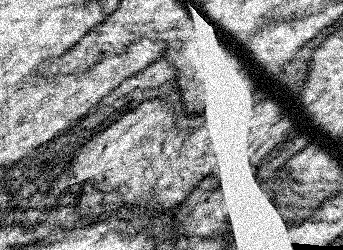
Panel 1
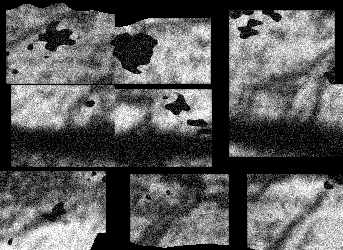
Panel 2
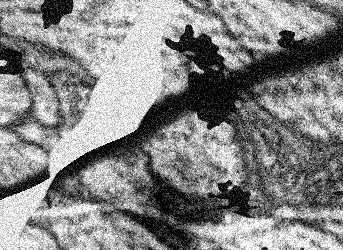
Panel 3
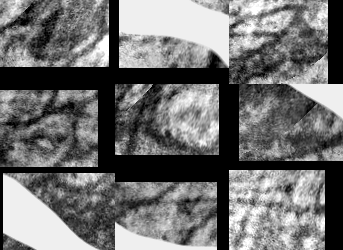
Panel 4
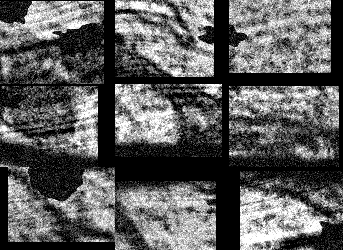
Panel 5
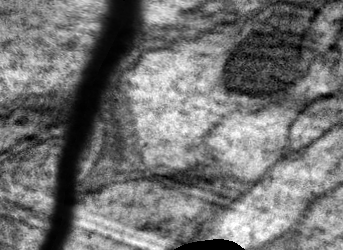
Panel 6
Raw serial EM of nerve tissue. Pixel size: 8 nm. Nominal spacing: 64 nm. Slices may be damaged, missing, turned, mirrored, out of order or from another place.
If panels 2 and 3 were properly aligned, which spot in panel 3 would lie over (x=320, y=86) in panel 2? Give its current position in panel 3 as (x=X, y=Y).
(x=38, y=93)

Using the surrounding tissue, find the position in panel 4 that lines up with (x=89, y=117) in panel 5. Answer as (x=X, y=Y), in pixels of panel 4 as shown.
(x=18, y=46)

